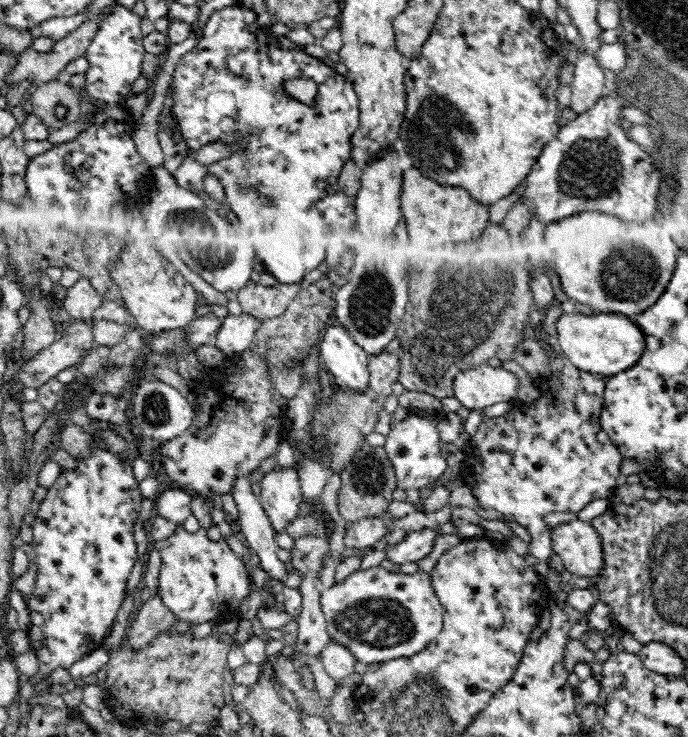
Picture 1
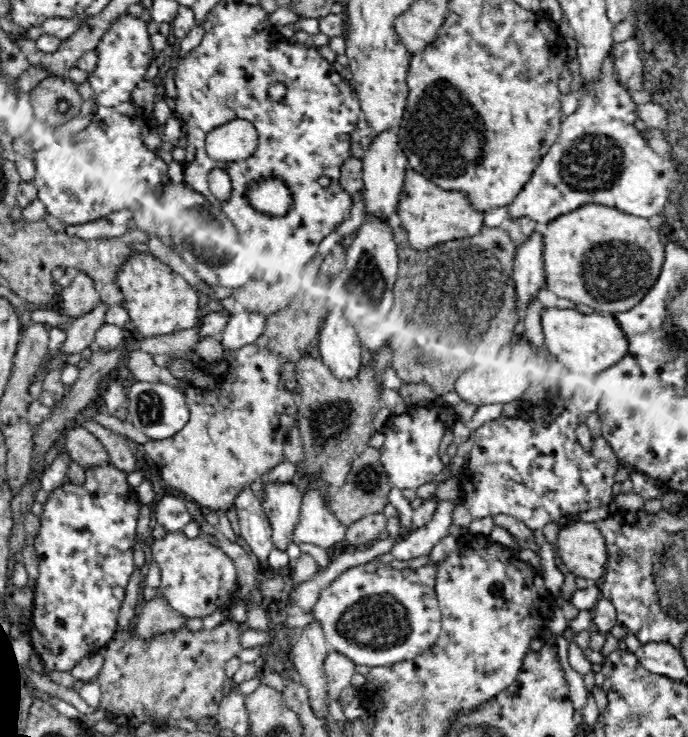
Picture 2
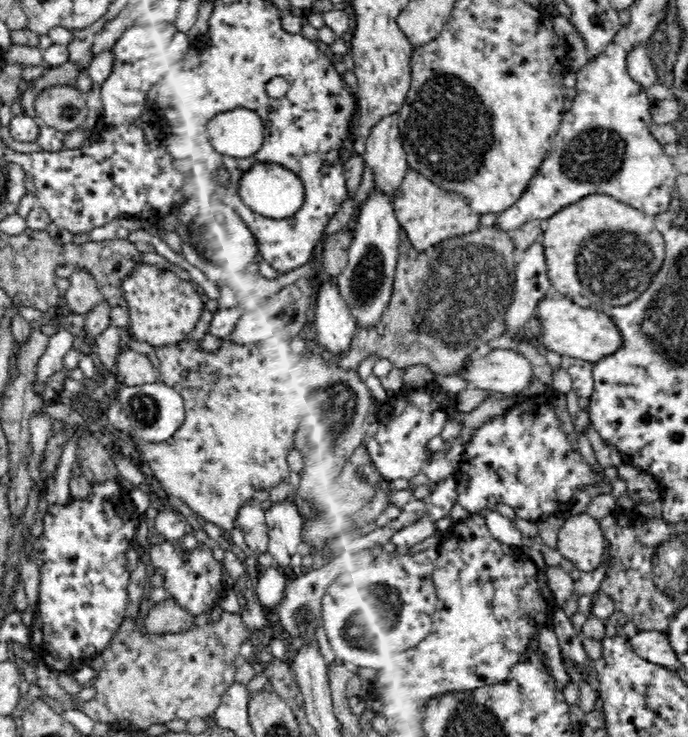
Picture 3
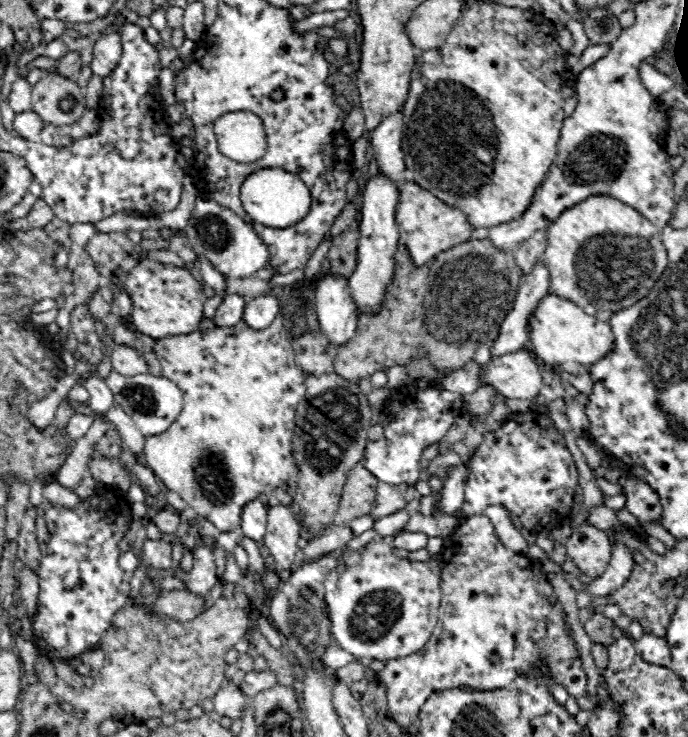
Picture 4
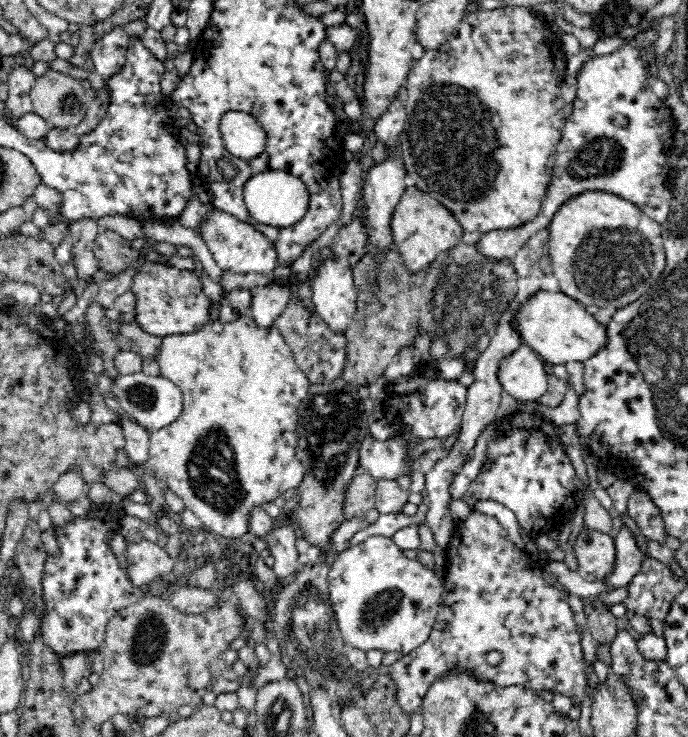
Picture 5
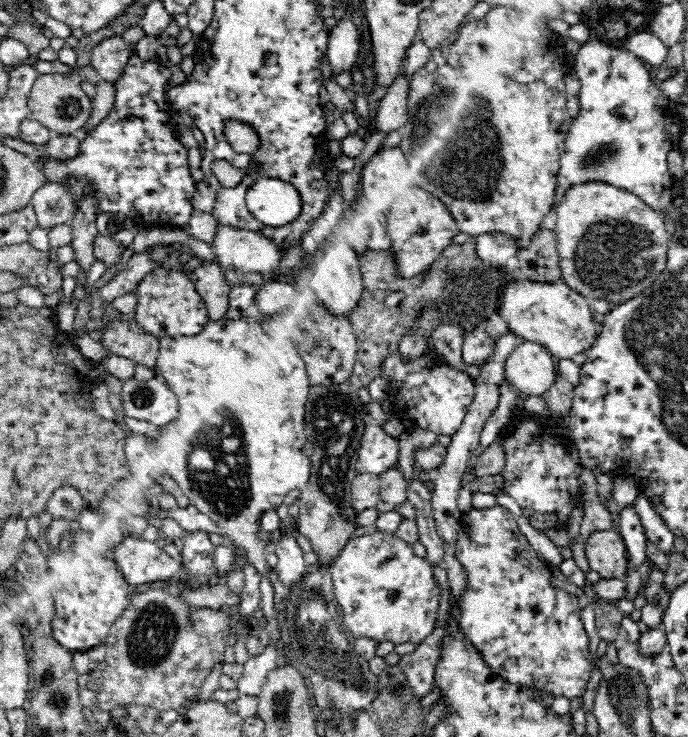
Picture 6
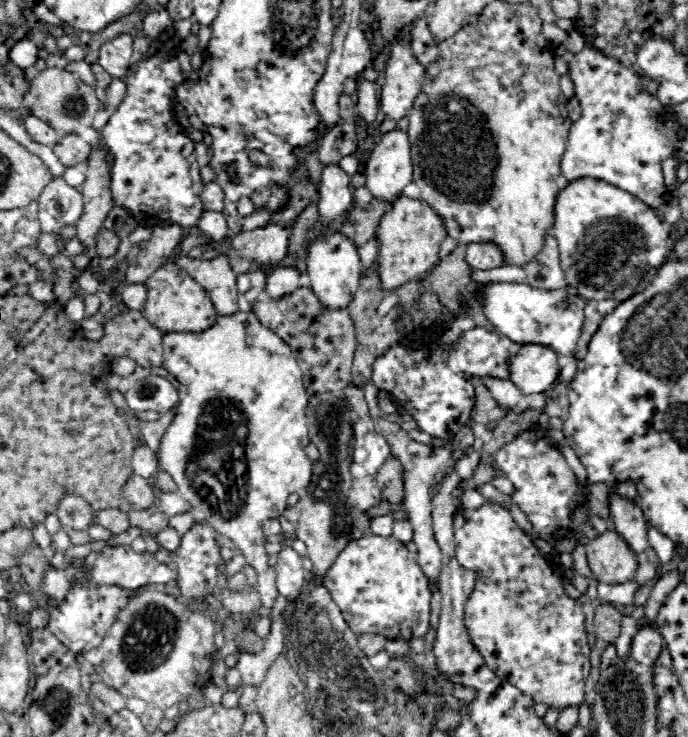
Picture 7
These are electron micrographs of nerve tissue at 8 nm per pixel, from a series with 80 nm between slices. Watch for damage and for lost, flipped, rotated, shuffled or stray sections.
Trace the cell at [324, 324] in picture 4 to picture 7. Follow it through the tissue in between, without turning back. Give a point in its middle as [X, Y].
[334, 266]

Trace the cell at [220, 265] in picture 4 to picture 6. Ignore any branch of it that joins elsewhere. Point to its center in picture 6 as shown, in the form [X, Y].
[236, 249]

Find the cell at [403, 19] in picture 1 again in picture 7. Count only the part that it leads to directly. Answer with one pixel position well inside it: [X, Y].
[451, 12]

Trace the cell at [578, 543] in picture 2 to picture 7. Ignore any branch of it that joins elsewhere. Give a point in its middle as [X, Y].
[611, 560]

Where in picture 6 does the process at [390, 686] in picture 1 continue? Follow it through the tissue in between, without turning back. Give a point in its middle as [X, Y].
[531, 635]

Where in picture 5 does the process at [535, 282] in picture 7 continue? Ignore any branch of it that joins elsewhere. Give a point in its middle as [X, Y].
[532, 260]

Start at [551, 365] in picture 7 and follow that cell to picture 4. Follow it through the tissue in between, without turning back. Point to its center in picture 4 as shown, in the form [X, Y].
[514, 375]

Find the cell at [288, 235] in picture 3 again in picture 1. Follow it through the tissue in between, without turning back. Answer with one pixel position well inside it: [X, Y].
[229, 90]

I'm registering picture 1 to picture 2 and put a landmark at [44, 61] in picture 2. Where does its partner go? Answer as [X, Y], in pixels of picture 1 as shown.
[41, 63]

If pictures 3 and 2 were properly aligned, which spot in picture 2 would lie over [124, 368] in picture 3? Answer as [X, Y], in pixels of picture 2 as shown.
[126, 363]

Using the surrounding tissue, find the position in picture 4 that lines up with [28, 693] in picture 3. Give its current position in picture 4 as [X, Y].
[26, 686]

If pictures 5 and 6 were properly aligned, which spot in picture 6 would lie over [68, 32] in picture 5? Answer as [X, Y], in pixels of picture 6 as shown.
[65, 35]

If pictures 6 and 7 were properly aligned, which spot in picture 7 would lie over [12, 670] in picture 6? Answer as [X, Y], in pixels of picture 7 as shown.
[9, 673]

